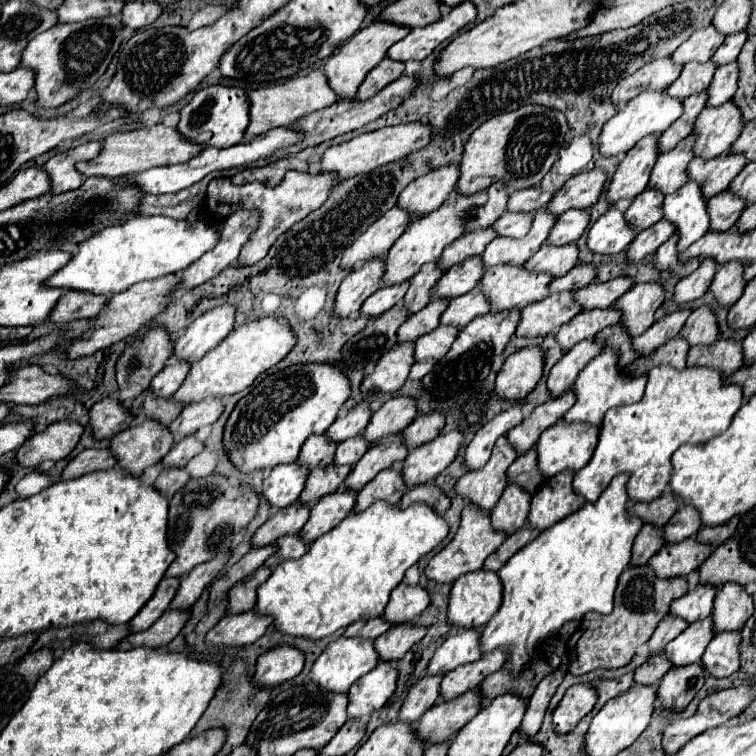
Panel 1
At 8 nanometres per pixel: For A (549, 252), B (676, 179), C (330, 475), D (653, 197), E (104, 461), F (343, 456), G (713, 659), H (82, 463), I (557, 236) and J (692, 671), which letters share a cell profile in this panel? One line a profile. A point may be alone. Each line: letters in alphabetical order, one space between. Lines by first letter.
A
B
C
D
E H
F
G
I
J

